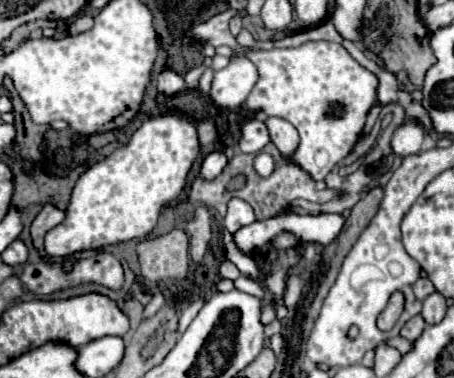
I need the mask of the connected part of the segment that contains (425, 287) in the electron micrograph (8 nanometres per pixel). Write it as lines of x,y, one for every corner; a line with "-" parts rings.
418,278
412,288
414,288
414,294
416,294
418,300
424,300
428,294
432,294
432,292
436,290
434,284
432,284
428,278

